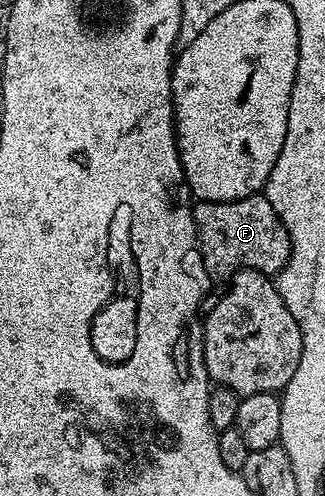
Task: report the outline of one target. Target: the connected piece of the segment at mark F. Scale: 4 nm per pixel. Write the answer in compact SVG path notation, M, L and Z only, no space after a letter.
M262 193L235 201L198 201L194 205L198 225L198 249L212 279L233 278L241 269L277 275L290 258L290 236L272 203Z

